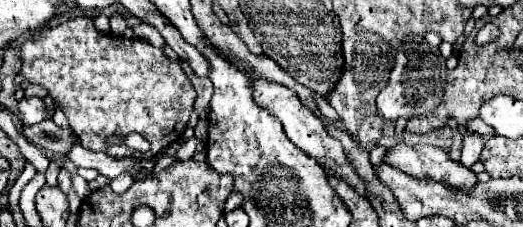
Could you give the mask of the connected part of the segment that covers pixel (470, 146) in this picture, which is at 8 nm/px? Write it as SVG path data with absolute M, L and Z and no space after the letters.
M467 135L463 137L463 149L461 149L461 165L471 167L479 161L483 151L483 139L479 135Z

